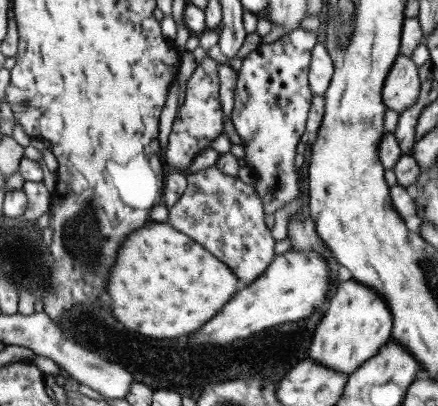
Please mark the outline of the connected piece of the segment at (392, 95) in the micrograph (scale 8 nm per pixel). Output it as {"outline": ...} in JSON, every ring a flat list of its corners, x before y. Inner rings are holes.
{"outline":[[396,55,381,88,385,108,400,114,416,102,420,88,417,68,410,57]]}

